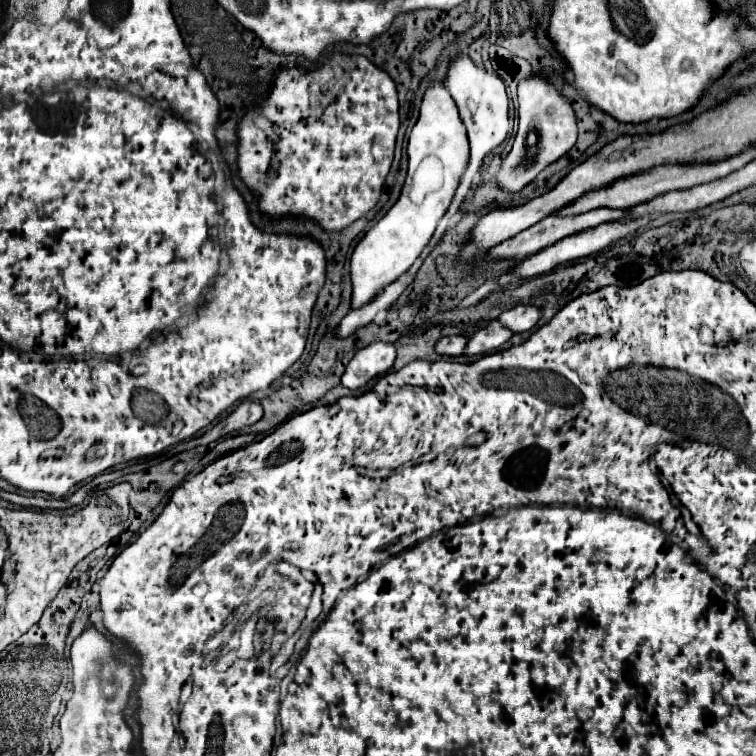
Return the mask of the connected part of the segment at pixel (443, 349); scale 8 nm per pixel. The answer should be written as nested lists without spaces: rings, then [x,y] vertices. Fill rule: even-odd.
[[[446,336],[446,338],[440,338],[440,342],[436,344],[436,354],[440,356],[460,356],[462,350],[466,346],[466,338],[464,336]]]

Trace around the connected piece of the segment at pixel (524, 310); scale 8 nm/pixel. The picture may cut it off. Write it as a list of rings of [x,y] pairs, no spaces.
[[[514,306],[510,310],[504,310],[498,320],[502,326],[508,326],[514,334],[530,330],[540,318],[540,310],[536,306]]]

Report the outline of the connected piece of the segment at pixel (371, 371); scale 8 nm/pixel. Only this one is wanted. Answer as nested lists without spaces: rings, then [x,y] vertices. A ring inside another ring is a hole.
[[[374,342],[354,354],[350,364],[346,366],[346,372],[342,376],[342,386],[348,390],[356,390],[364,384],[368,384],[372,378],[386,374],[396,358],[394,344],[386,342]]]

